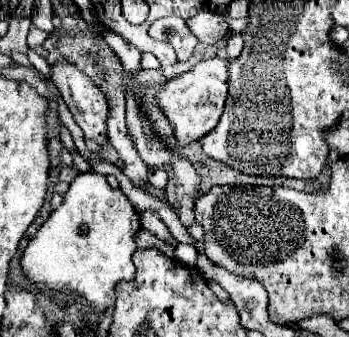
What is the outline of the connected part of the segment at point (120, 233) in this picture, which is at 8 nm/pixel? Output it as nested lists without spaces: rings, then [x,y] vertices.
[[[84,172],[78,174],[62,204],[50,214],[50,218],[38,228],[36,236],[28,242],[20,266],[28,282],[36,288],[48,288],[52,292],[64,292],[70,296],[82,296],[102,318],[110,306],[114,306],[114,286],[122,280],[134,280],[136,268],[132,264],[132,254],[136,250],[134,234],[140,230],[140,214],[134,210],[130,200],[120,188],[112,188],[102,174]]]

